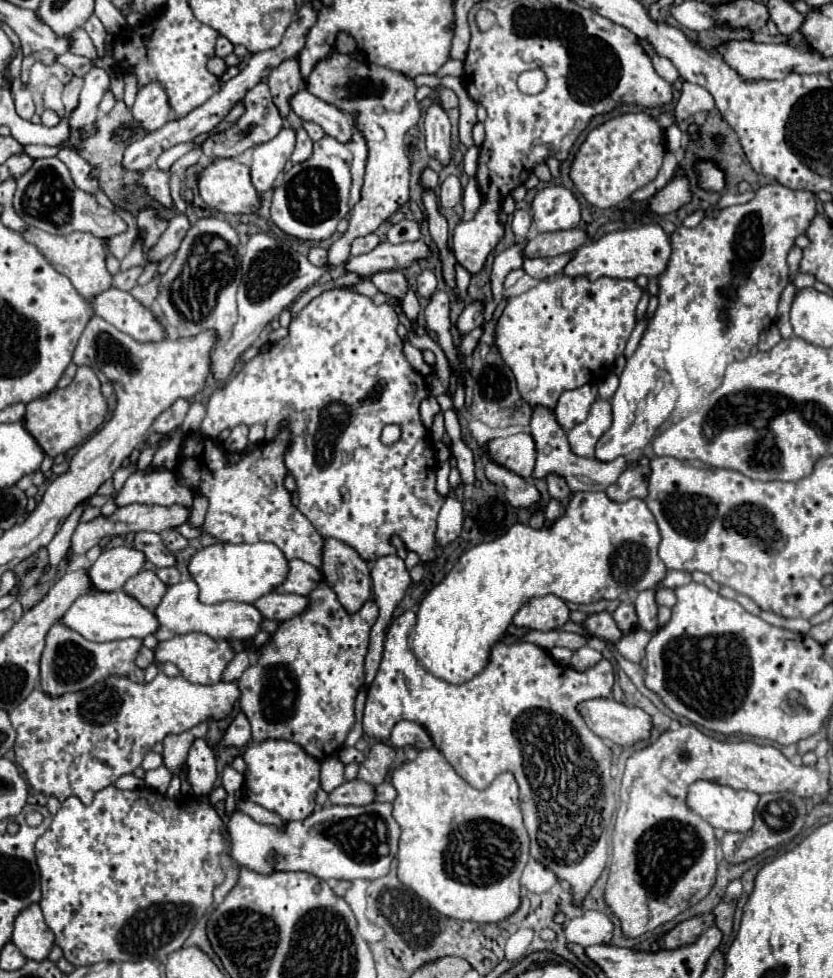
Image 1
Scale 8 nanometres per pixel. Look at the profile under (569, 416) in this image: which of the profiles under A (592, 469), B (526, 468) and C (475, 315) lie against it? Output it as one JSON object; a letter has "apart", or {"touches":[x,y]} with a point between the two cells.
{"A":{"touches":[558,422]},"B":"apart","C":"apart"}

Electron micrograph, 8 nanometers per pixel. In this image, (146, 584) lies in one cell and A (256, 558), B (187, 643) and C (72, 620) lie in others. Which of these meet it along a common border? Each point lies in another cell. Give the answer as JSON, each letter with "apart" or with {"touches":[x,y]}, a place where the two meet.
{"A":"apart","B":"apart","C":{"touches":[136,600]}}

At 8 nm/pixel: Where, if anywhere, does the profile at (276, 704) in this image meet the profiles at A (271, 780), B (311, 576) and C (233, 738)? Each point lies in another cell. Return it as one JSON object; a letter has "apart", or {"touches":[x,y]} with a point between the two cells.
{"A":{"touches":[290,742]},"B":{"touches":[314,588]},"C":{"touches":[249,724]}}

